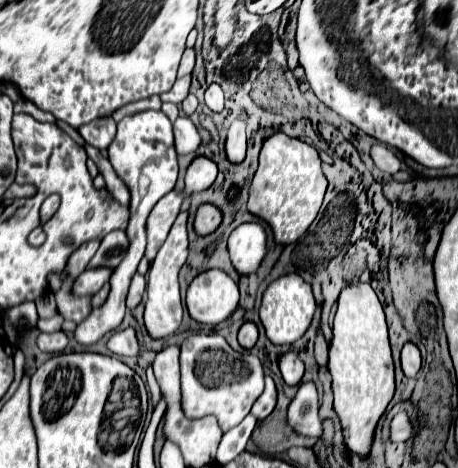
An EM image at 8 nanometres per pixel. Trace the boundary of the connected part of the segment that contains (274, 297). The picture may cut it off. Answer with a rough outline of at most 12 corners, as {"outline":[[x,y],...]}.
{"outline":[[291,273],[275,279],[259,309],[267,337],[291,345],[309,329],[317,303]]}

